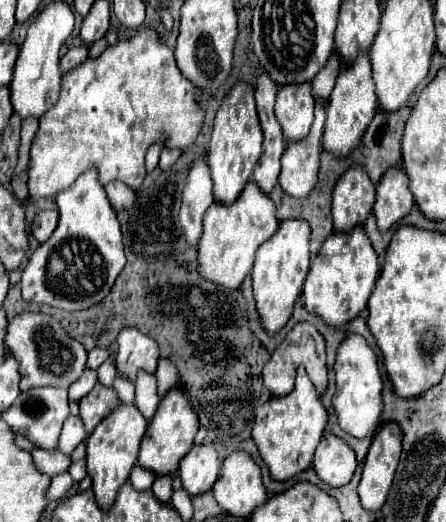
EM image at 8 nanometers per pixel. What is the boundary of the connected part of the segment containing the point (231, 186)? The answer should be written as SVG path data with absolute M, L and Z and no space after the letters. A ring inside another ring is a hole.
M238 82L230 94L222 100L212 128L212 138L208 146L208 166L214 182L214 198L222 204L230 204L238 198L242 188L252 176L252 170L262 152L262 128L256 114L254 88L246 82Z

